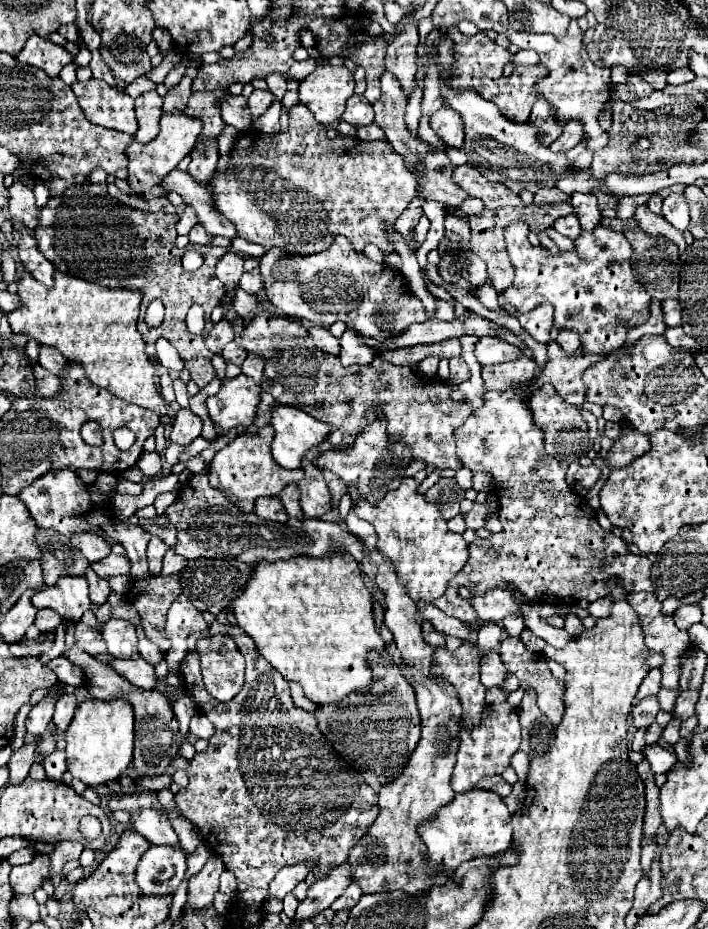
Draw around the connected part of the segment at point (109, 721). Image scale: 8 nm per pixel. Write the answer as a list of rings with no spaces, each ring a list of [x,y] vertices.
[[[84,700],[72,724],[66,730],[66,756],[68,770],[74,778],[82,780],[90,788],[102,788],[106,780],[118,780],[132,762],[134,748],[134,712],[124,700]]]

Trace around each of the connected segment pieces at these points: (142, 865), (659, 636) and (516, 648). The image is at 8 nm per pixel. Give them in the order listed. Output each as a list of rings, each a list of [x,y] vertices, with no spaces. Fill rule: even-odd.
[[[152,846],[138,862],[136,884],[146,896],[172,896],[186,868],[186,852],[178,846]]]
[[[630,592],[626,594],[628,604],[632,606],[632,610],[638,614],[638,622],[642,626],[644,632],[644,644],[650,650],[660,650],[664,654],[664,666],[662,670],[662,688],[670,688],[670,690],[678,690],[678,674],[680,674],[680,656],[686,652],[686,648],[690,646],[690,638],[688,632],[682,632],[676,628],[672,616],[664,616],[660,614],[660,602],[652,592]]]
[[[506,638],[500,644],[500,656],[506,670],[516,674],[522,688],[534,688],[538,692],[540,710],[558,726],[564,716],[564,686],[552,676],[544,656],[528,652],[520,638]]]

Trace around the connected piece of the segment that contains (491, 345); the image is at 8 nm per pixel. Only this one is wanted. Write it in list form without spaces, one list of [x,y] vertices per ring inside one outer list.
[[[480,338],[476,344],[476,358],[482,366],[486,364],[500,364],[518,360],[522,356],[522,350],[518,346],[512,346],[500,338]]]

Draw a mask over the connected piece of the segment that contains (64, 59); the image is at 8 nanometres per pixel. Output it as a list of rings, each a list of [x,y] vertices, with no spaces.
[[[32,36],[16,58],[22,64],[30,64],[44,70],[50,78],[58,76],[60,70],[72,62],[72,56],[66,52],[64,46],[58,46],[52,40],[38,36]]]

